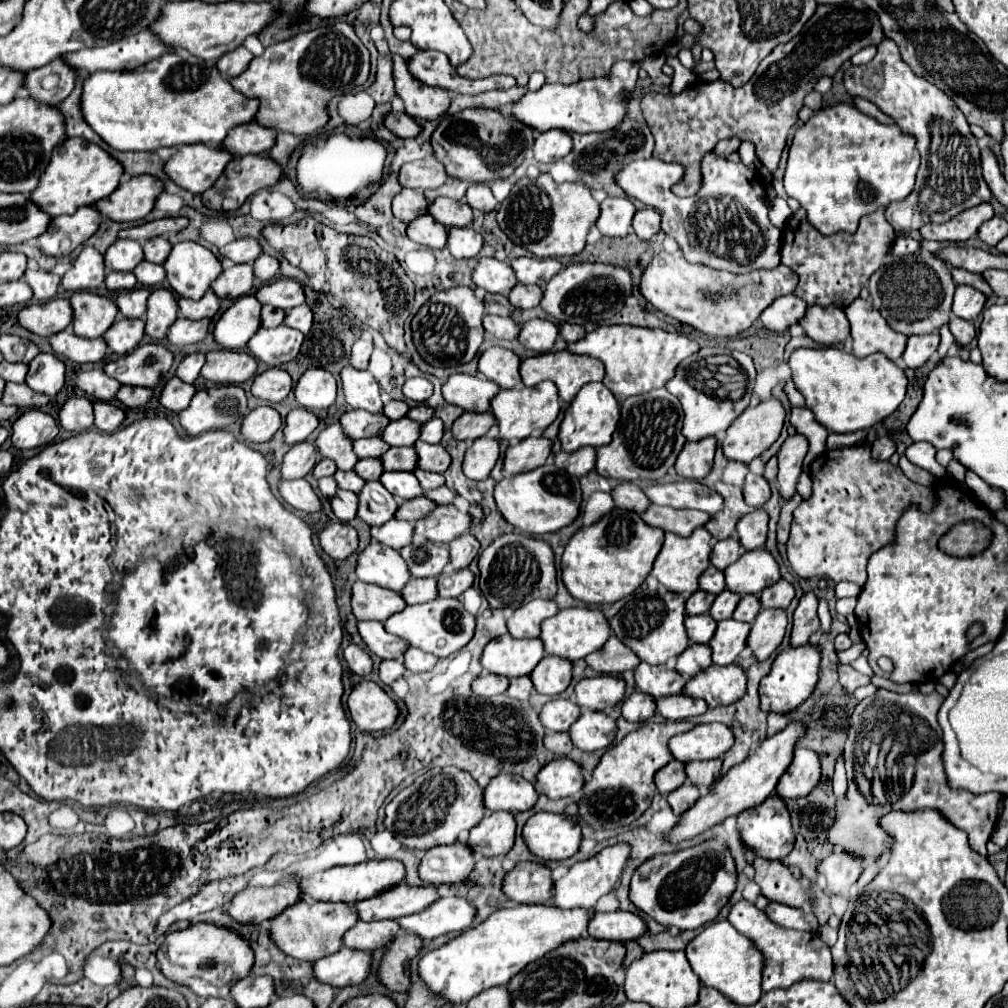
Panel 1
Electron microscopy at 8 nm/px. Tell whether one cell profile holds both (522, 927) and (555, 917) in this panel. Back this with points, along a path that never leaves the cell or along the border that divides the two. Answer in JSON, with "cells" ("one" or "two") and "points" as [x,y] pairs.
{"cells":"one","points":[[538,922]]}

